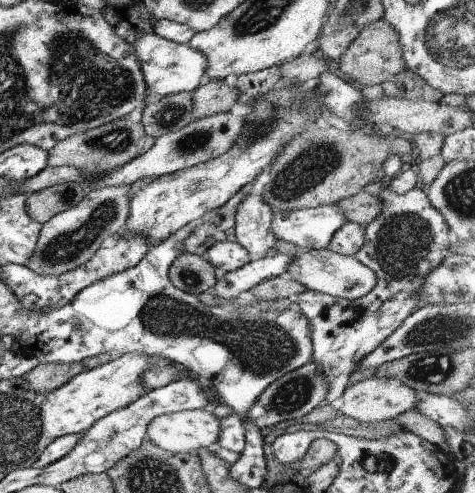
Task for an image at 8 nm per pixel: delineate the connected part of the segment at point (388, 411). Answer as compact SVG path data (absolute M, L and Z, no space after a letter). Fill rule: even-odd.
M380 377L366 378L345 387L342 392L342 405L339 414L355 419L357 422L374 423L392 420L396 415L411 410L418 401L418 393L406 387L396 378Z

